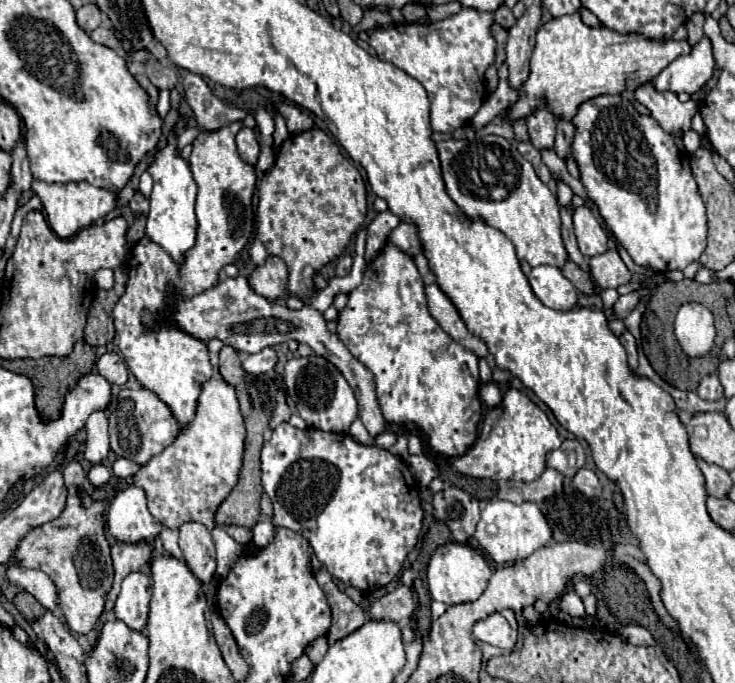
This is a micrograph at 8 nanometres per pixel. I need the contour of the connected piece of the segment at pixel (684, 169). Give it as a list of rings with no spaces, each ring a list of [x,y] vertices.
[[[595,96],[583,102],[579,112],[571,118],[571,124],[575,126],[571,154],[579,166],[587,196],[595,202],[605,224],[629,252],[633,262],[657,272],[683,270],[687,264],[695,262],[705,250],[707,218],[681,136],[663,132],[651,116],[639,114],[631,100],[623,96]]]

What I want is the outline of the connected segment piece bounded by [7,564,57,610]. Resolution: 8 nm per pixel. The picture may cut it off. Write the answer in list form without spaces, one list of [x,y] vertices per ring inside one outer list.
[[[11,564],[7,568],[7,578],[13,584],[21,586],[25,592],[33,594],[43,608],[53,610],[57,606],[57,588],[43,570],[27,570],[17,564]]]

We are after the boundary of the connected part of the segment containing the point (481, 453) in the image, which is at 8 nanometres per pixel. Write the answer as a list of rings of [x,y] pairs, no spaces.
[[[509,390],[503,396],[503,402],[485,416],[475,444],[463,456],[455,458],[454,466],[457,472],[473,478],[533,482],[545,470],[547,452],[557,450],[559,446],[561,438],[547,414],[519,390]]]

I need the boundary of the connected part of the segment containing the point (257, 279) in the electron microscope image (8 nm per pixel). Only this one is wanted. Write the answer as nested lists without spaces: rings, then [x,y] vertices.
[[[269,256],[265,264],[257,266],[249,278],[251,288],[267,300],[285,300],[287,294],[287,264],[277,256]]]

